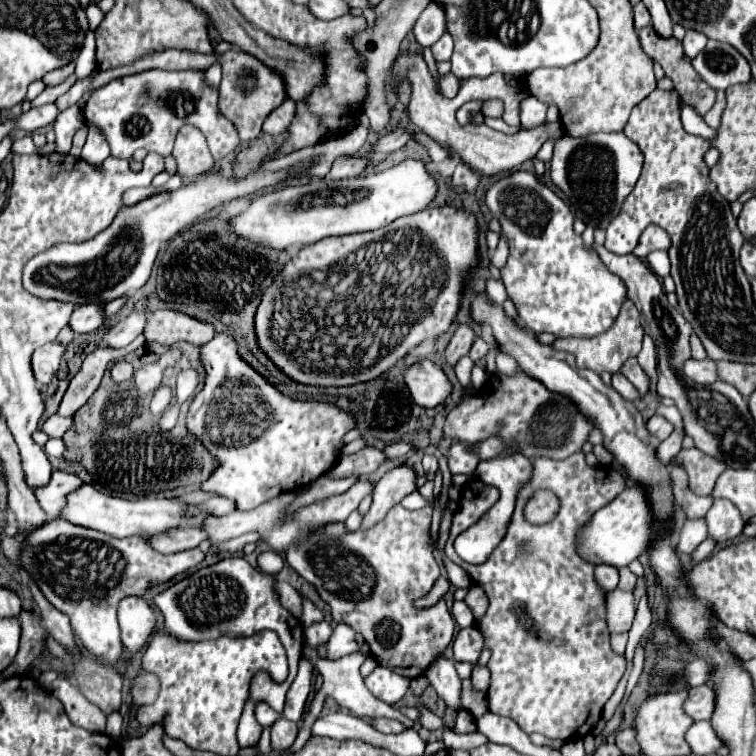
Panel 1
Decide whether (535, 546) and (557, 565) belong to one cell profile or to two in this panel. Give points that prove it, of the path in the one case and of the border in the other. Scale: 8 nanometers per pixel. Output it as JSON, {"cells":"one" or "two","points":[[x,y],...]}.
{"cells":"one","points":[[547,555]]}

